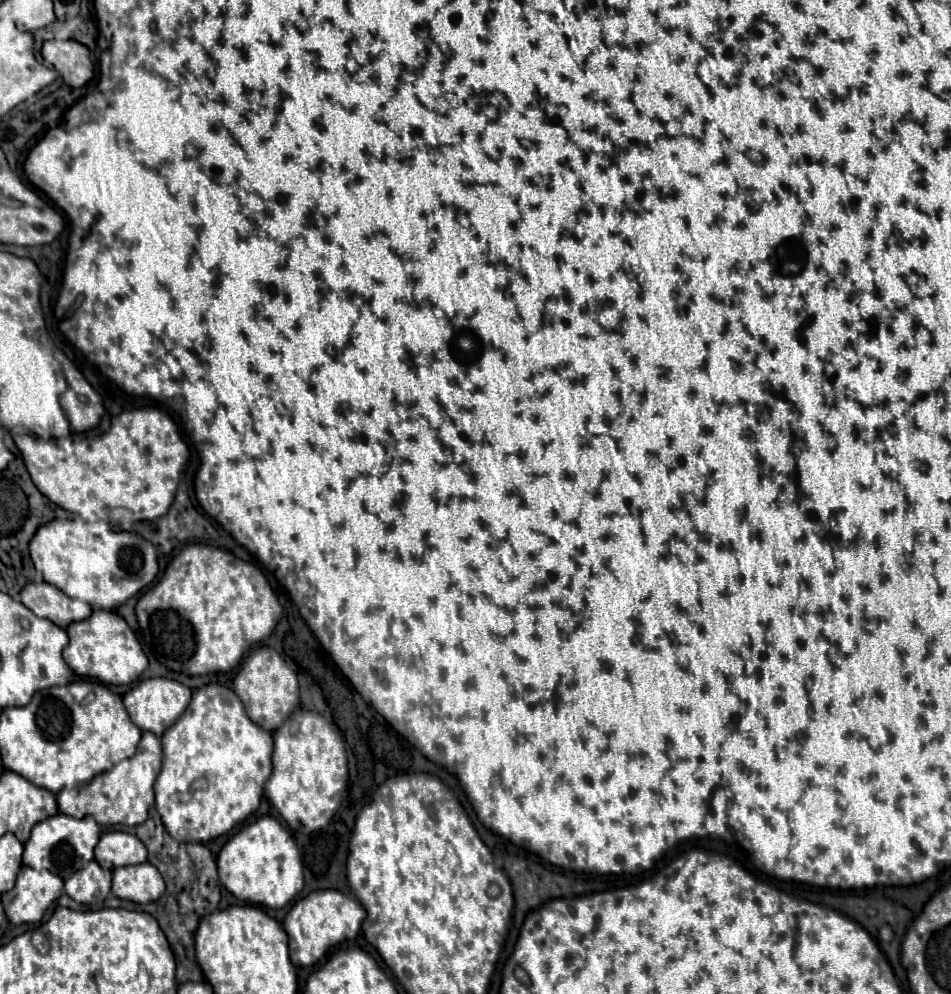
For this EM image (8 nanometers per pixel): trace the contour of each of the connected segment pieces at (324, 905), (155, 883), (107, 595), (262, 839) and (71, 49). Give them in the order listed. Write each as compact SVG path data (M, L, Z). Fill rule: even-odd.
M338 890L310 892L308 896L300 898L284 918L284 930L288 934L290 946L290 960L298 966L314 966L316 962L324 960L334 946L356 938L364 916L366 910L352 896L346 896Z
M150 862L136 866L122 866L114 870L112 894L122 900L132 900L138 904L154 902L164 892L164 880L160 872Z
M52 520L40 526L30 542L30 558L48 584L102 610L118 608L158 574L158 554L152 542L136 532L116 532L84 520Z
M260 816L256 822L240 828L218 854L220 884L236 898L262 904L268 908L284 908L304 888L304 866L292 834L272 816Z
M48 40L42 46L42 58L52 64L70 88L80 88L94 76L90 52L76 40Z

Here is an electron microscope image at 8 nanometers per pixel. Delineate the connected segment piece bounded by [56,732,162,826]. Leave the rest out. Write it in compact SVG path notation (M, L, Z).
M144 732L136 754L118 762L112 770L102 772L94 776L88 784L82 786L72 786L72 788L62 788L56 794L58 808L62 814L74 816L74 818L84 818L92 816L98 824L102 826L114 826L114 824L142 824L148 818L148 808L154 802L154 780L160 772L162 766L162 746L160 738L152 732Z

